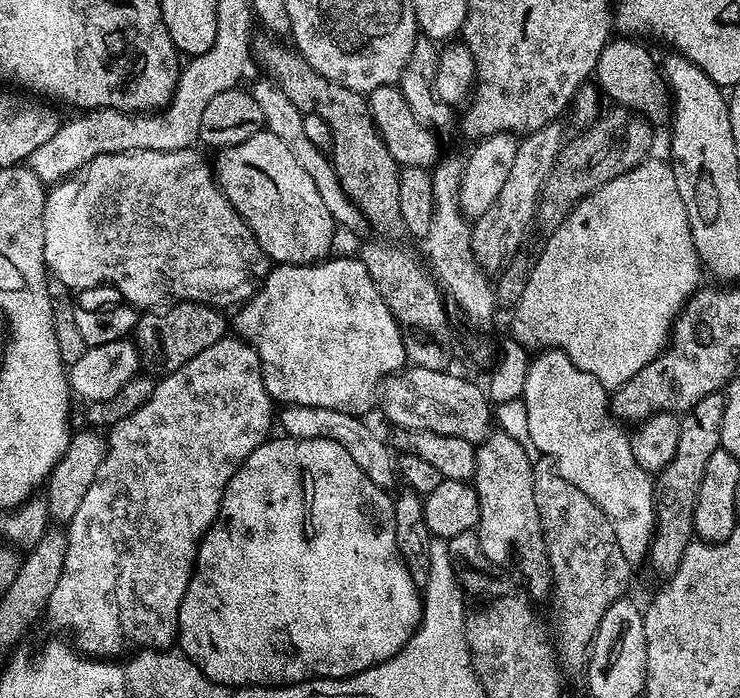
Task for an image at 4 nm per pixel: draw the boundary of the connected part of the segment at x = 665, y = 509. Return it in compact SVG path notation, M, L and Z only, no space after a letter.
M720 392L706 394L702 402L687 409L680 416L680 433L678 450L674 458L661 472L654 484L656 494L656 534L650 545L650 564L661 572L664 578L673 576L682 562L686 546L694 543L694 506L698 502L698 490L702 486L702 474L706 474L706 462L710 454L720 447L722 434L722 414L724 413L724 396Z

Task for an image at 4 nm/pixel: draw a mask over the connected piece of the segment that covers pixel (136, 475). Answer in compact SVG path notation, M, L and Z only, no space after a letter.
M226 334L214 346L206 346L202 354L194 354L186 366L178 366L178 370L161 375L156 382L154 394L150 394L148 401L130 418L122 418L110 429L106 436L104 461L94 478L90 482L90 490L86 490L86 498L82 498L82 506L78 506L78 514L66 526L68 545L66 546L66 562L62 566L62 575L58 577L58 586L54 586L54 594L50 594L50 602L46 609L46 620L56 628L65 628L76 635L75 643L86 650L93 658L116 658L137 646L148 650L164 650L168 644L177 639L178 610L182 598L186 594L186 586L192 577L192 568L196 565L196 552L200 548L200 541L208 532L208 528L216 520L218 510L222 506L222 498L226 486L242 462L258 446L269 439L271 428L274 428L274 401L268 395L264 379L260 373L260 359L252 345L235 334Z

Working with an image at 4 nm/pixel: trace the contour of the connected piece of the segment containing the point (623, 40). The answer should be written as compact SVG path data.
M628 36L617 38L609 39L602 54L598 54L595 83L602 92L604 90L603 95L608 95L617 105L640 112L651 123L658 124L663 119L665 121L670 114L670 93L659 63L640 43L634 41L637 39Z

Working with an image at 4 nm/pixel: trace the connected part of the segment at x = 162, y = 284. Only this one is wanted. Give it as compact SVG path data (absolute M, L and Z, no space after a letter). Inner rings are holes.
M195 147L159 152L158 150L142 150L141 152L115 152L102 154L94 158L86 166L72 173L67 180L53 184L47 189L44 197L44 267L51 279L65 284L68 288L96 288L99 284L109 284L121 292L123 299L137 310L156 310L167 305L169 301L193 300L196 304L210 304L214 308L227 309L227 304L239 305L248 299L270 271L270 261L262 246L254 238L250 226L236 213L234 206L224 197L224 191L216 183L214 168L196 153Z

